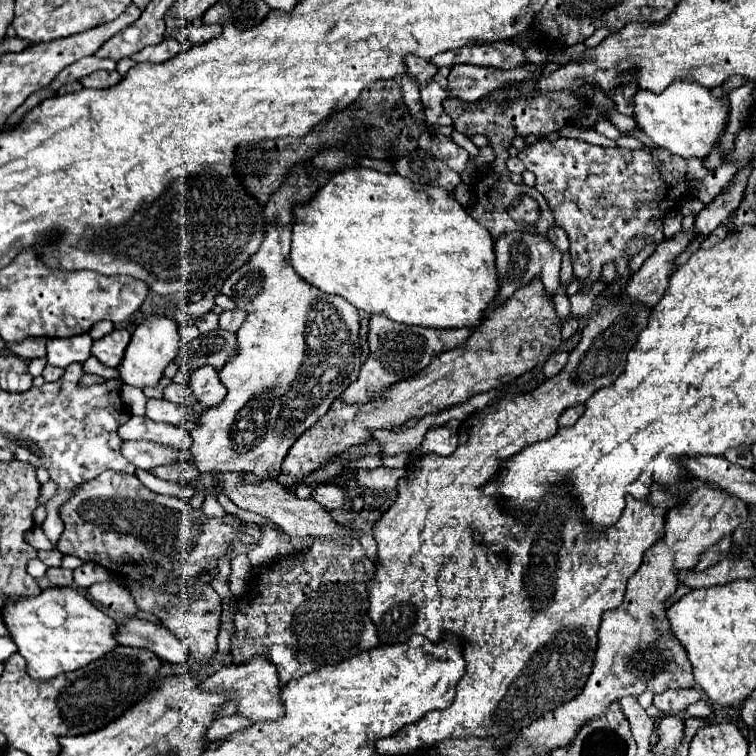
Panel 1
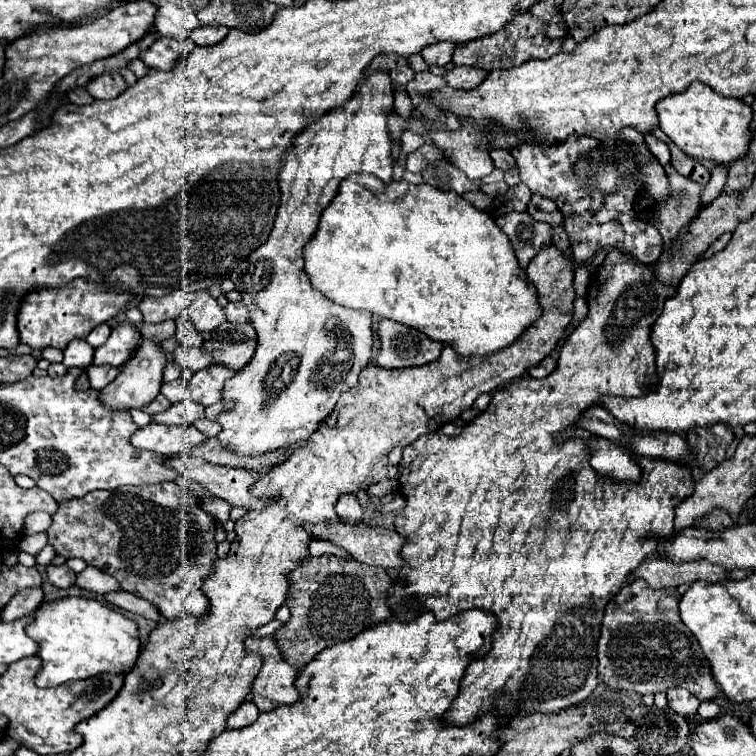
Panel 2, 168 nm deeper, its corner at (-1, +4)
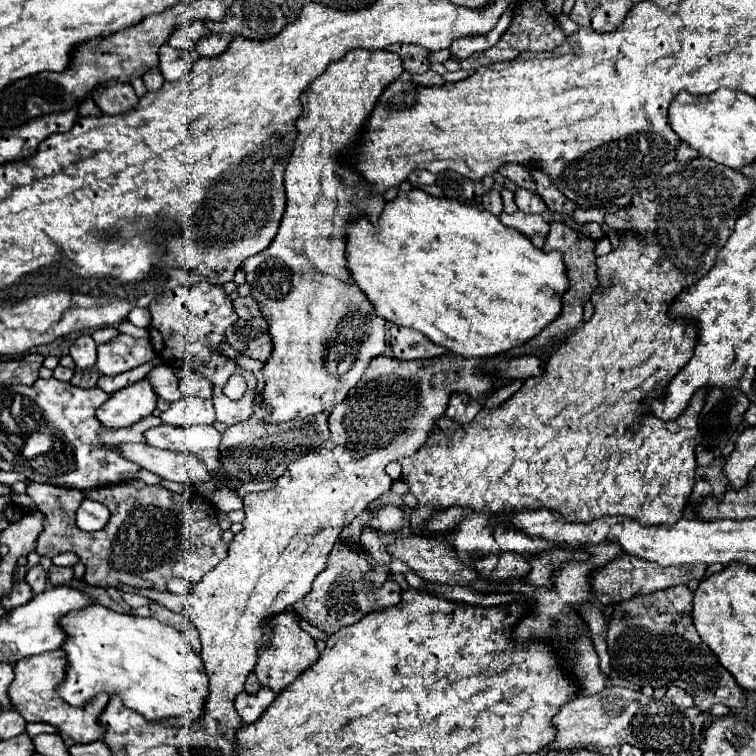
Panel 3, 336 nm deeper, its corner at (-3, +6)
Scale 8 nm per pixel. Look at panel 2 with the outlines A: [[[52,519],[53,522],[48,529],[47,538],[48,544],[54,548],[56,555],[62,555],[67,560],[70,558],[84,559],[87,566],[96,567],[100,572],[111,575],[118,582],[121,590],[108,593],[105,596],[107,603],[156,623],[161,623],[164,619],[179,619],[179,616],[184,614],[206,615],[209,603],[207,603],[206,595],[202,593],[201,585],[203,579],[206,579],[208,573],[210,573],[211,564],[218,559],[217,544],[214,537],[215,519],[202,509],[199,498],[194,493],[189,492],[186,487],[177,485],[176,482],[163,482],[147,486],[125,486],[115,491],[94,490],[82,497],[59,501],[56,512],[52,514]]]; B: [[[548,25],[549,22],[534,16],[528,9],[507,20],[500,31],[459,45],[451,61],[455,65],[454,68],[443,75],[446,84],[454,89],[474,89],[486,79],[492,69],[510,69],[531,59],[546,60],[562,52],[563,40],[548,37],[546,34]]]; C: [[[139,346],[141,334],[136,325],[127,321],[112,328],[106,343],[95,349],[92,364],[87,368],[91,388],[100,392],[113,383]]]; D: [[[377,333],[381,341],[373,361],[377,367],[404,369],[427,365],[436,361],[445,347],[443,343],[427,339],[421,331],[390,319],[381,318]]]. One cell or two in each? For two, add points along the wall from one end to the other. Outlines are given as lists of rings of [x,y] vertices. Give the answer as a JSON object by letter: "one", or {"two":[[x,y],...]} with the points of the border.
{"A":{"two":[[121,590],[142,596],[164,618]]},"B":{"two":[[455,66],[475,66],[488,72]]},"C":{"two":[[92,364],[111,365],[118,370]]},"D":"one"}

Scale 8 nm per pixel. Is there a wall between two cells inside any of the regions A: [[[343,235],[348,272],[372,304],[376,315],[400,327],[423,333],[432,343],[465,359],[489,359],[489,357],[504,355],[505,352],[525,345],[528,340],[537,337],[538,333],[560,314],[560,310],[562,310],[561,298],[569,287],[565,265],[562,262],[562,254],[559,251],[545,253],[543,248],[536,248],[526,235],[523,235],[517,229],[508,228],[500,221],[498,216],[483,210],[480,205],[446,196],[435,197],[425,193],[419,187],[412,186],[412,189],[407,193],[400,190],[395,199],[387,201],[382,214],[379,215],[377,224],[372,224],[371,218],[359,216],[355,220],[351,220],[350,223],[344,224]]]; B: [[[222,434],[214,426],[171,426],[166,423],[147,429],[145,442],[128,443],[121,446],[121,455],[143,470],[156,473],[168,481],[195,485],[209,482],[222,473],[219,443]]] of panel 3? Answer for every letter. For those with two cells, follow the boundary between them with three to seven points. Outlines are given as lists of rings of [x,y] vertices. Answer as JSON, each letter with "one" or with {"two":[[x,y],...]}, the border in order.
{"A":"one","B":{"two":[[144,442],[157,448],[167,448],[197,456],[203,462],[204,467],[214,475]]}}

